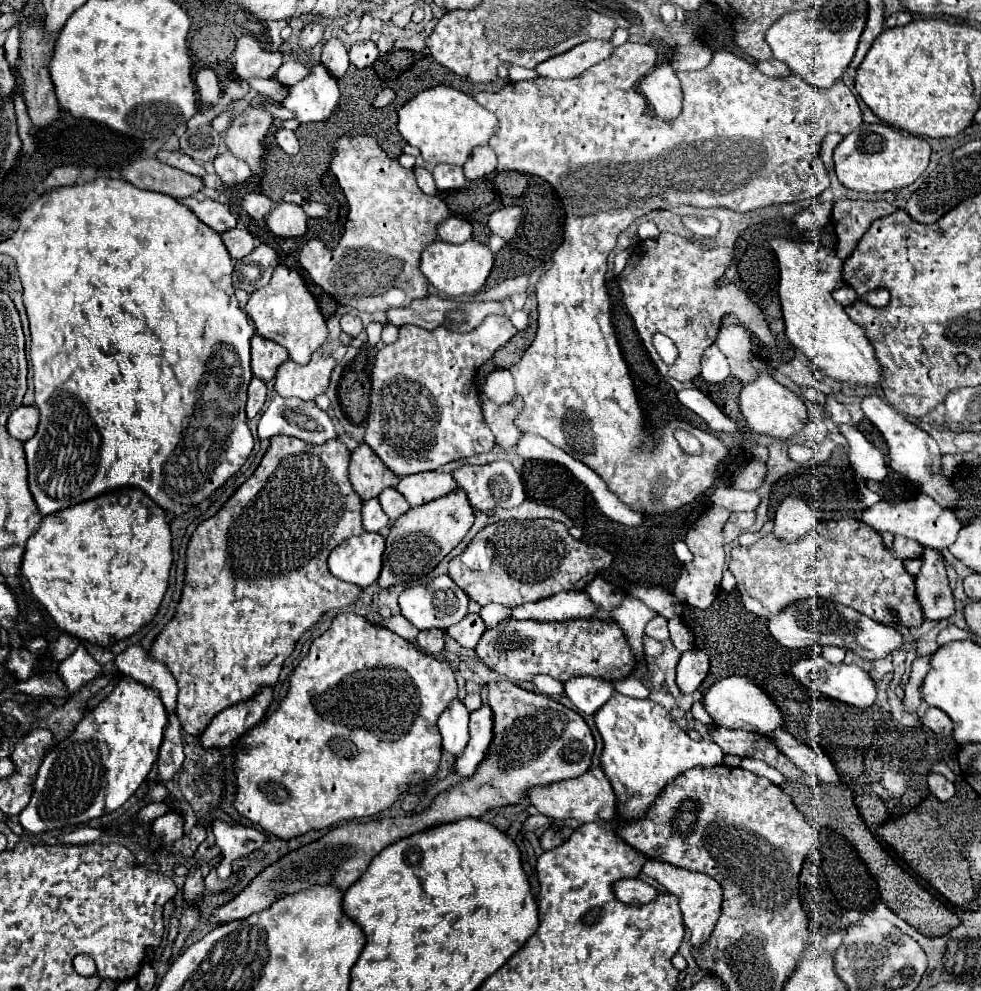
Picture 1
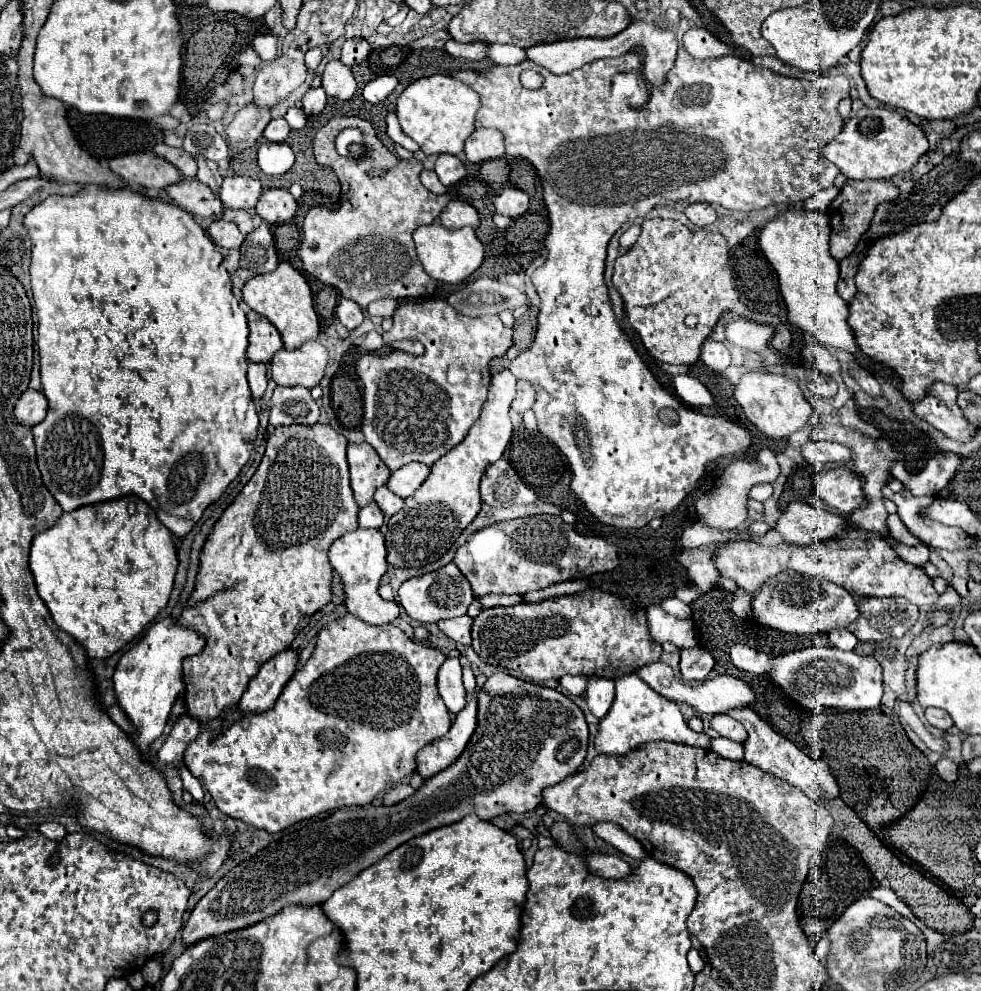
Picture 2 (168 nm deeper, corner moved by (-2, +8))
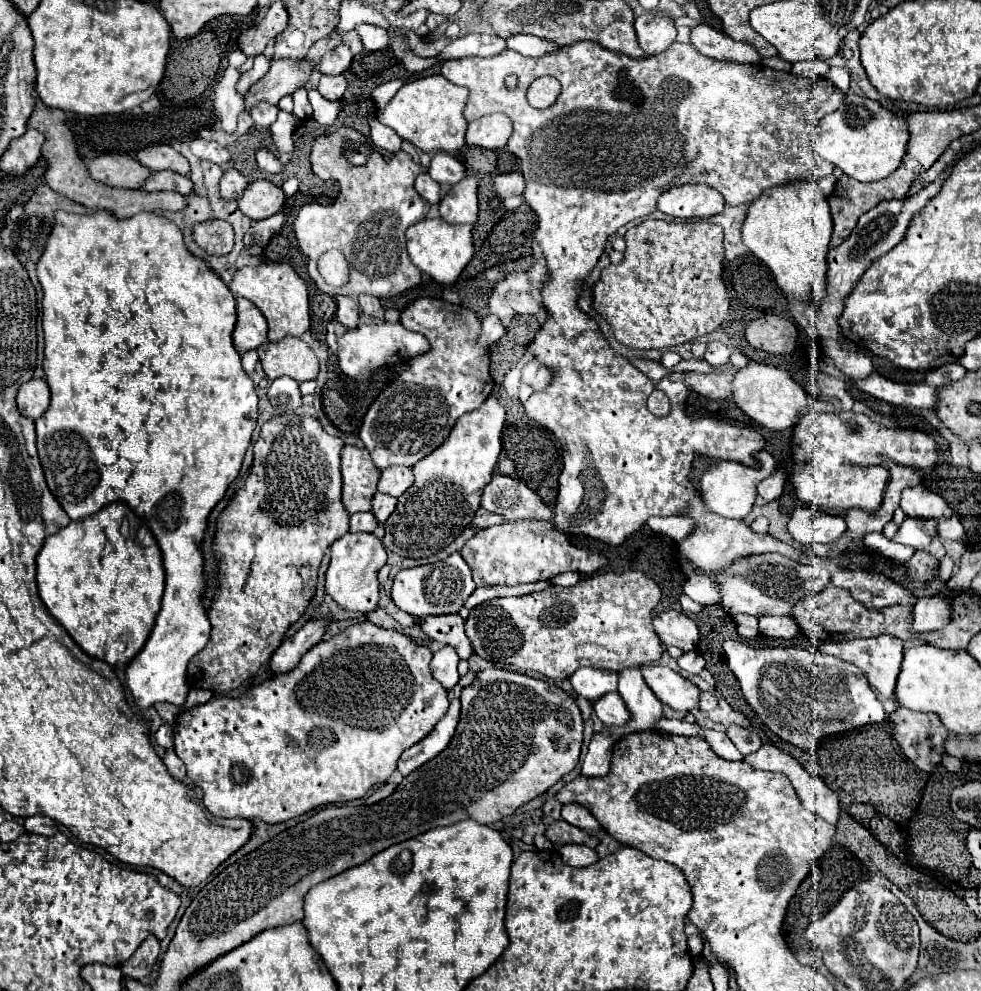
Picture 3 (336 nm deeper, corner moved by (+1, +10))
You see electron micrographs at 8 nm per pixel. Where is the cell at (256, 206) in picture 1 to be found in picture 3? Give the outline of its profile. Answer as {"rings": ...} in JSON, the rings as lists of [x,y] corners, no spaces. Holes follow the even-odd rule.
{"rings":[[[234,168],[226,170],[224,176],[220,178],[220,192],[222,192],[222,198],[226,198],[226,200],[240,198],[242,190],[246,190],[246,186],[248,186],[248,178],[242,176]]]}

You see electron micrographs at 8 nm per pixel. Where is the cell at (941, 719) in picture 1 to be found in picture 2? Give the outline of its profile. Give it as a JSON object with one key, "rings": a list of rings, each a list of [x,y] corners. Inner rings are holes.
{"rings":[[[927,708],[927,722],[939,730],[949,730],[953,726],[951,716],[939,708]]]}

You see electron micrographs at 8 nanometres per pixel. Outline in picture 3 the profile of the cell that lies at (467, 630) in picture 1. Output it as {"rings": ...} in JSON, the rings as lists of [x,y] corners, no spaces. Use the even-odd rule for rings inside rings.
{"rings":[[[458,614],[420,618],[420,628],[430,640],[454,646],[462,660],[468,660],[474,652],[468,636],[464,634],[464,620]]]}

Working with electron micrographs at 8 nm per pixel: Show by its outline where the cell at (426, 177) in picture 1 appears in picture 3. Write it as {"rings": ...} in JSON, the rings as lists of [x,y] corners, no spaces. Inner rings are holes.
{"rings":[[[420,174],[416,178],[416,192],[428,202],[438,204],[440,202],[440,184],[430,178],[430,174]]]}

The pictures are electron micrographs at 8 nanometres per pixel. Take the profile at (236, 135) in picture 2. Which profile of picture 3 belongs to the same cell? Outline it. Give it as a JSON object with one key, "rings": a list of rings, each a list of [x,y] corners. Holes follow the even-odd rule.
{"rings":[[[288,58],[272,60],[268,74],[260,82],[256,82],[246,94],[244,98],[246,110],[250,110],[250,106],[254,106],[254,102],[260,100],[278,104],[282,96],[294,94],[298,88],[302,88],[308,82],[310,72],[312,64],[306,60],[288,60]]]}

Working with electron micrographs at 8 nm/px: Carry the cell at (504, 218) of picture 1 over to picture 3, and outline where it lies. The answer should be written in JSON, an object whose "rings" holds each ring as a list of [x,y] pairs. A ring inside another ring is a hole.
{"rings":[[[510,172],[510,174],[500,174],[494,180],[494,188],[500,198],[508,198],[512,194],[522,194],[524,192],[524,178],[520,172]]]}

